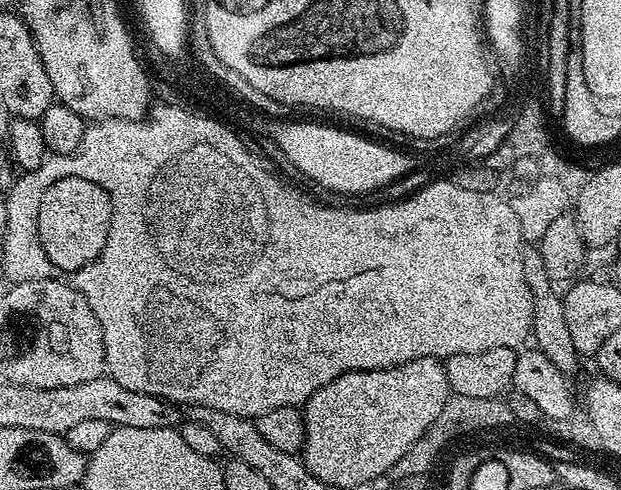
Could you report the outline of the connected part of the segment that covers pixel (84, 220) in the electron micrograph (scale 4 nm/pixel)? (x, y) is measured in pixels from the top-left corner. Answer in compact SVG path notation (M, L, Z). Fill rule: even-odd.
M83 179L57 180L47 184L46 204L41 206L44 236L39 236L40 249L49 250L53 257L52 265L66 270L69 276L76 275L79 269L76 250L82 246L89 250L99 248L105 242L104 233L107 229L107 199L101 188L94 189L96 182L85 182ZM53 218L57 218L57 226L53 226Z

